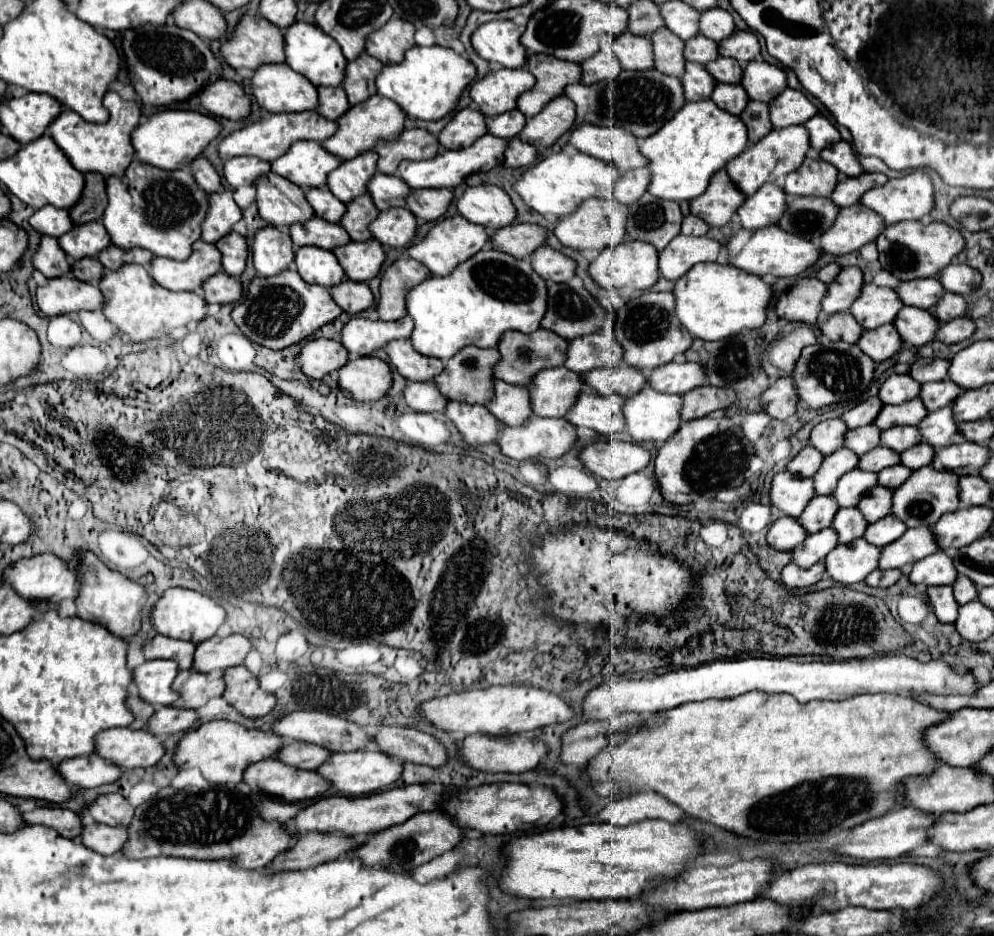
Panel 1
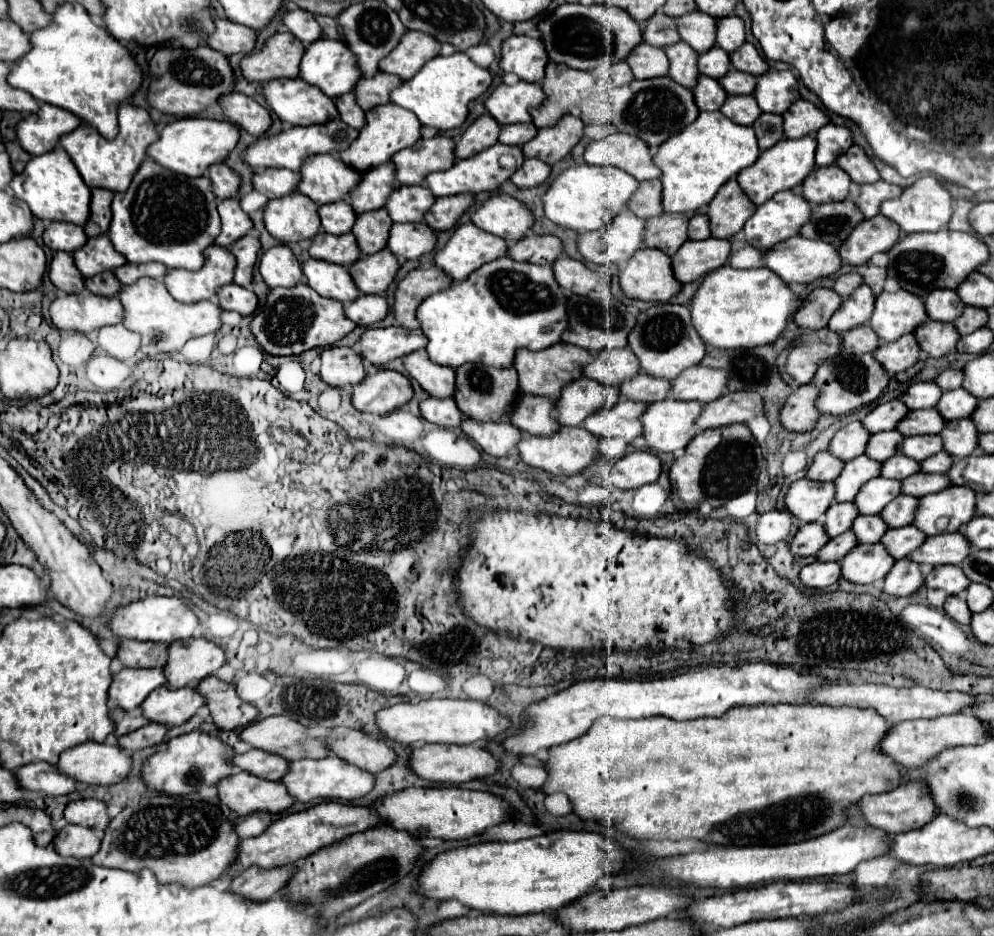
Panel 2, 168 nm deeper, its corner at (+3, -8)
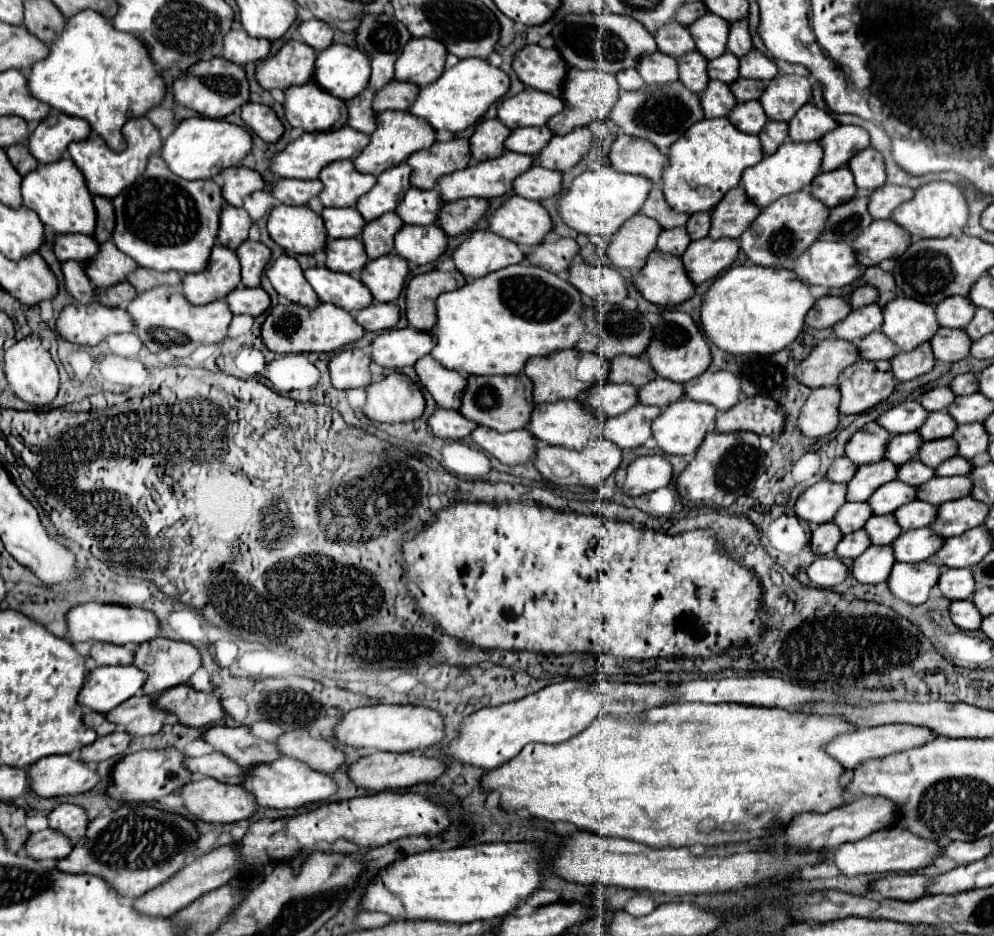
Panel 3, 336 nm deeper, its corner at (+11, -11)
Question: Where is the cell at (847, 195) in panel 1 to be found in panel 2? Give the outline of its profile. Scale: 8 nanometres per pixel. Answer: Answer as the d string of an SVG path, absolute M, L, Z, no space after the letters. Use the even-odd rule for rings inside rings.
M878 180L874 184L864 184L862 194L854 202L858 202L858 208L866 214L866 218L872 218L872 216L880 214L880 204L884 200L898 198L902 194L902 190L904 190L902 186Z

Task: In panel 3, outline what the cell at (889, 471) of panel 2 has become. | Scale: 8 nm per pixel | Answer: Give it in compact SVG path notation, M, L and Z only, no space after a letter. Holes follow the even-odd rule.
M906 461L904 465L898 465L898 481L904 481L908 485L922 485L924 481L934 477L934 469L926 467L920 461Z

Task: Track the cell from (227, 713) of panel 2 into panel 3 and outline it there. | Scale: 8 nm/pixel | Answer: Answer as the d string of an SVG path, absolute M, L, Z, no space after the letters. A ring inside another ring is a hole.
M188 683L168 689L156 703L168 713L176 713L180 723L188 727L204 729L226 717L222 701L214 693L196 691Z

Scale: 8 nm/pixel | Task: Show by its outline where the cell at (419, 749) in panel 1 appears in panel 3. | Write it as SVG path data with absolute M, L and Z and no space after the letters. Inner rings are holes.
M294 729L290 733L284 733L276 741L276 745L286 757L300 759L308 767L322 773L334 773L346 763L344 749L340 749L336 743L326 741L324 737L310 735L306 729Z

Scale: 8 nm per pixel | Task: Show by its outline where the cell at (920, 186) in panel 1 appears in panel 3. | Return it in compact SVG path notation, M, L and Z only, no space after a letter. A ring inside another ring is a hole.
M932 181L916 189L910 201L894 209L892 221L902 225L902 229L906 229L912 235L912 241L926 239L926 237L948 237L950 233L954 233L954 229L962 229L966 225L968 205L960 187L946 181Z

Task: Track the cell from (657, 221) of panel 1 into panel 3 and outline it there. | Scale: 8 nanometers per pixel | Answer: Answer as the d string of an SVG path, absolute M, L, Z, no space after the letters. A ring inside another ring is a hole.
M674 227L674 229L666 229L658 235L658 251L662 253L670 253L670 255L682 255L686 251L690 243L690 237L686 233L684 227Z

